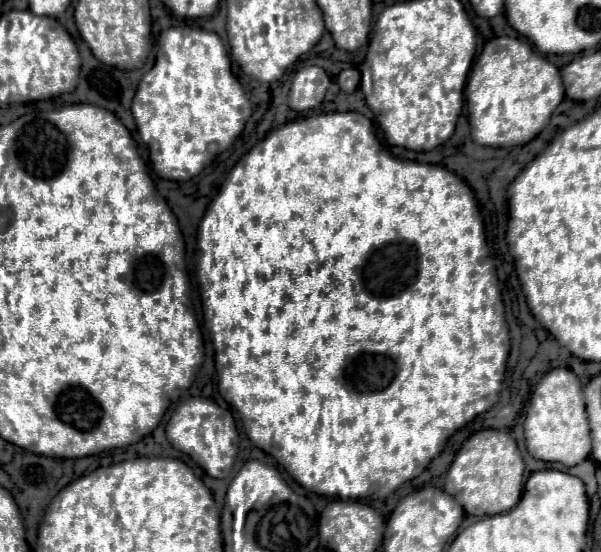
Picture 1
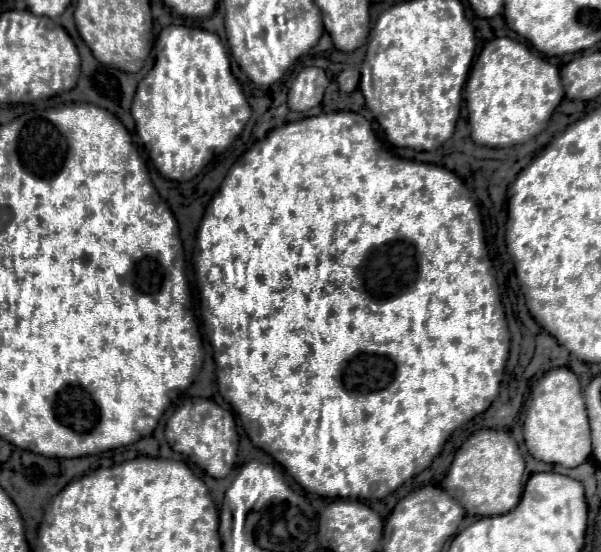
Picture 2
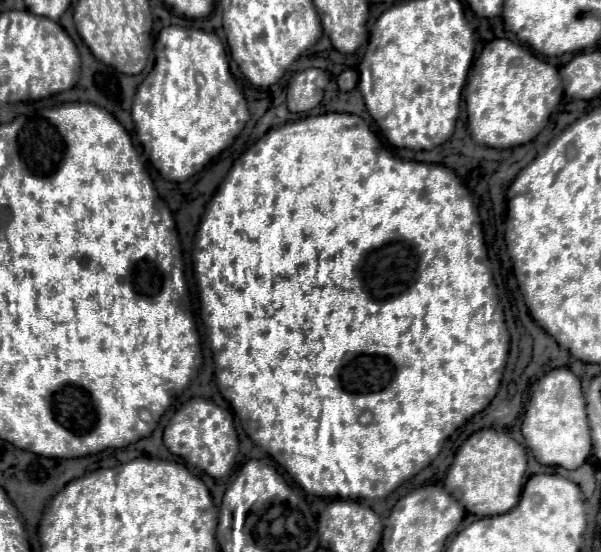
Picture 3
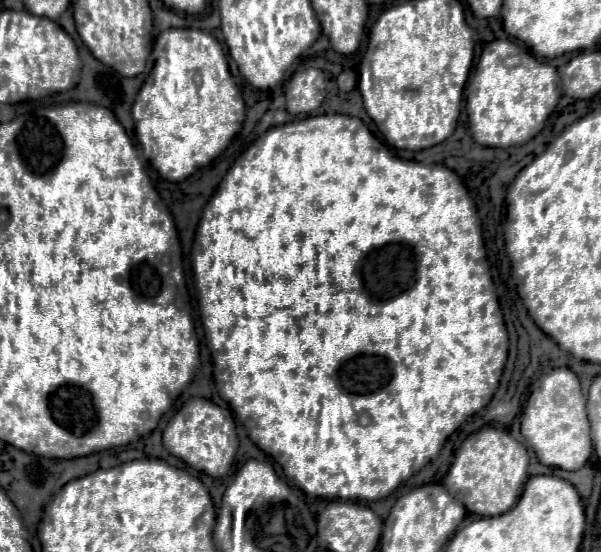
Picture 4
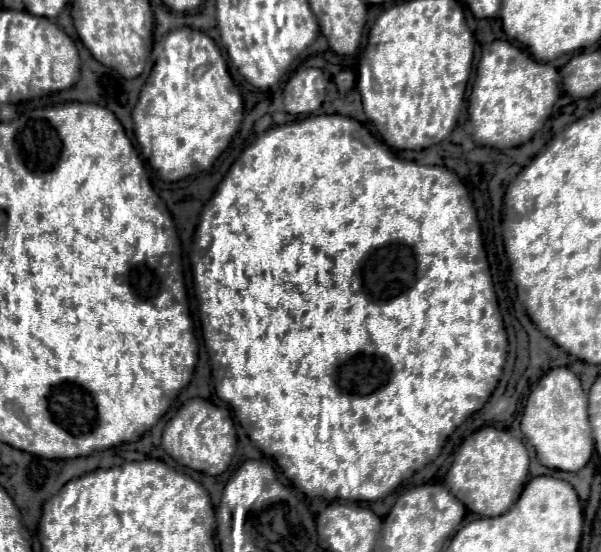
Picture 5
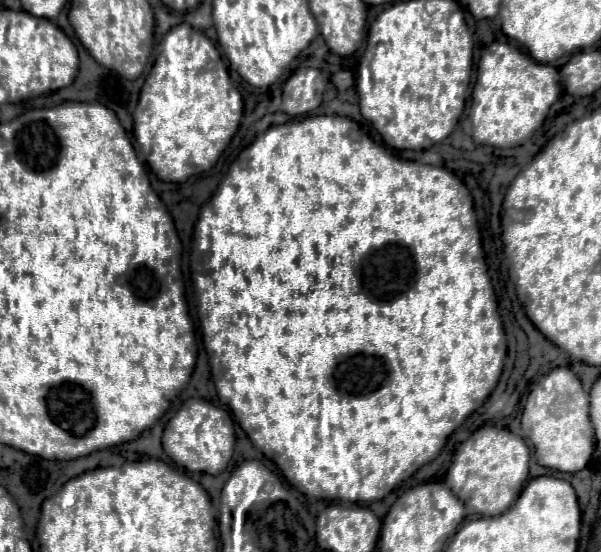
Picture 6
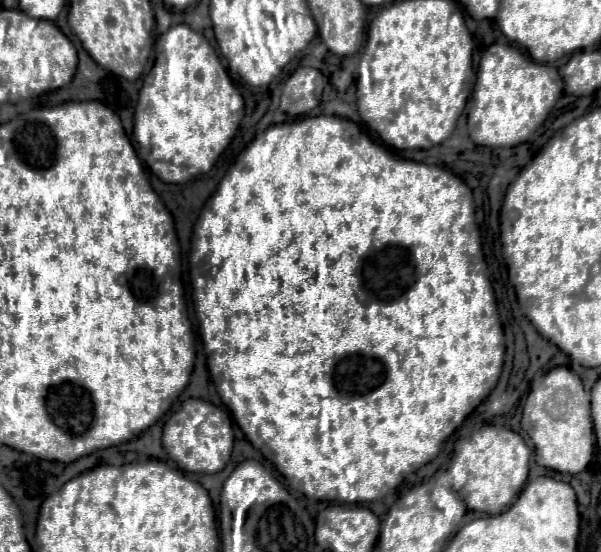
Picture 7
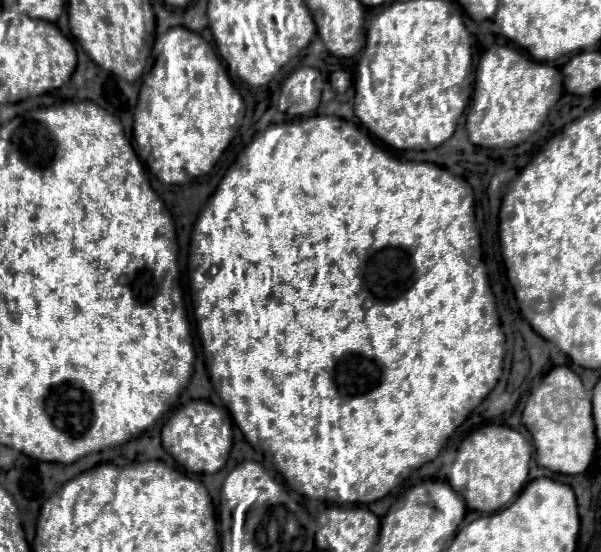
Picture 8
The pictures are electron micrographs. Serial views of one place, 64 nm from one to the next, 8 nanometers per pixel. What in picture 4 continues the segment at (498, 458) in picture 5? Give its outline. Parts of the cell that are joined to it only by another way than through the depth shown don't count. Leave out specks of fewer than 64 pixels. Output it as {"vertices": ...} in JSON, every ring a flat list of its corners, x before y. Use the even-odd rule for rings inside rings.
{"vertices":[[486,426,470,434,458,448,454,462,444,478,448,492,460,500,468,512,480,516,498,516,508,512,518,498,528,480,528,452,526,448,502,430]]}

